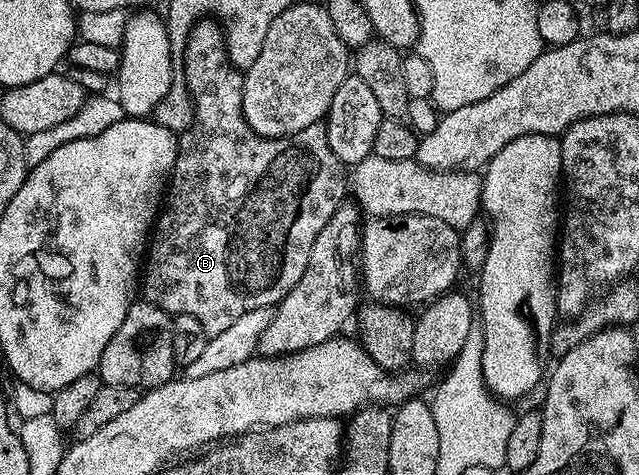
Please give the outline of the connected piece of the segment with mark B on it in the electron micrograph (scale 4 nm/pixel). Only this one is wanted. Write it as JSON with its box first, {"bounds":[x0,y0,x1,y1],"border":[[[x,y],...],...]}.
{"bounds":[140,17,348,337],"border":[[[207,17],[199,19],[195,22],[194,26],[190,28],[190,35],[186,38],[186,47],[182,51],[180,56],[180,75],[186,85],[186,90],[190,96],[191,104],[194,108],[194,120],[190,128],[178,135],[178,156],[174,162],[174,170],[168,179],[168,190],[164,195],[164,206],[159,210],[152,228],[152,234],[148,239],[148,250],[144,255],[144,270],[140,275],[140,295],[145,302],[156,305],[160,309],[164,309],[167,313],[173,317],[176,315],[191,315],[196,317],[196,321],[200,321],[200,325],[204,325],[204,333],[207,337],[215,335],[216,333],[224,333],[224,329],[228,329],[228,325],[232,325],[232,321],[236,321],[236,317],[240,317],[244,313],[248,313],[252,309],[260,309],[261,307],[273,308],[278,304],[285,295],[294,288],[296,281],[300,281],[300,277],[304,273],[304,269],[308,265],[308,253],[312,253],[312,241],[316,241],[316,233],[320,233],[320,229],[330,220],[332,213],[336,211],[338,206],[341,206],[342,200],[348,193],[348,179],[344,174],[344,164],[336,157],[336,153],[332,153],[332,149],[328,145],[328,137],[326,136],[326,129],[322,123],[313,123],[308,125],[306,129],[300,129],[300,133],[292,133],[291,135],[284,136],[283,139],[263,139],[261,135],[257,135],[252,128],[248,125],[248,121],[244,117],[242,112],[242,81],[244,78],[243,72],[238,70],[231,63],[229,56],[226,54],[226,36],[223,28],[219,26],[213,18]]]}

